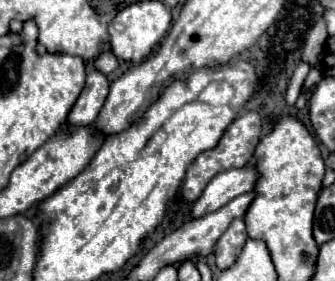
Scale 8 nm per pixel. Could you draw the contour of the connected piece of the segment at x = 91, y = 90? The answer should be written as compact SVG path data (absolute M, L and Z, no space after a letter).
M96 69L88 71L86 77L86 87L82 89L80 97L76 99L74 107L70 109L66 123L60 129L70 129L70 127L92 127L94 119L100 111L100 107L104 105L104 99L108 95L108 79L98 73Z

